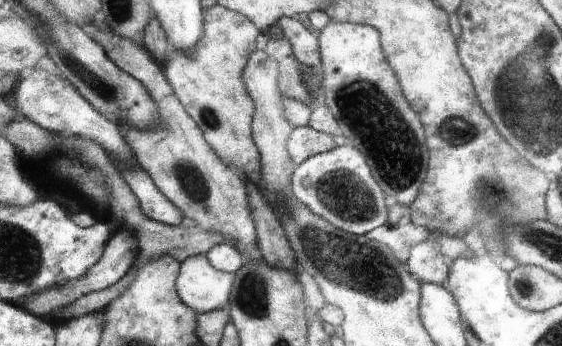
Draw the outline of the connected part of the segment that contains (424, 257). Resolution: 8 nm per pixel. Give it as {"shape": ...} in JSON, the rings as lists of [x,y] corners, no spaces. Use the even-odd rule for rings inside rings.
{"shape":[[[429,238],[412,248],[406,262],[409,272],[422,283],[443,285],[450,274],[436,241]]]}

